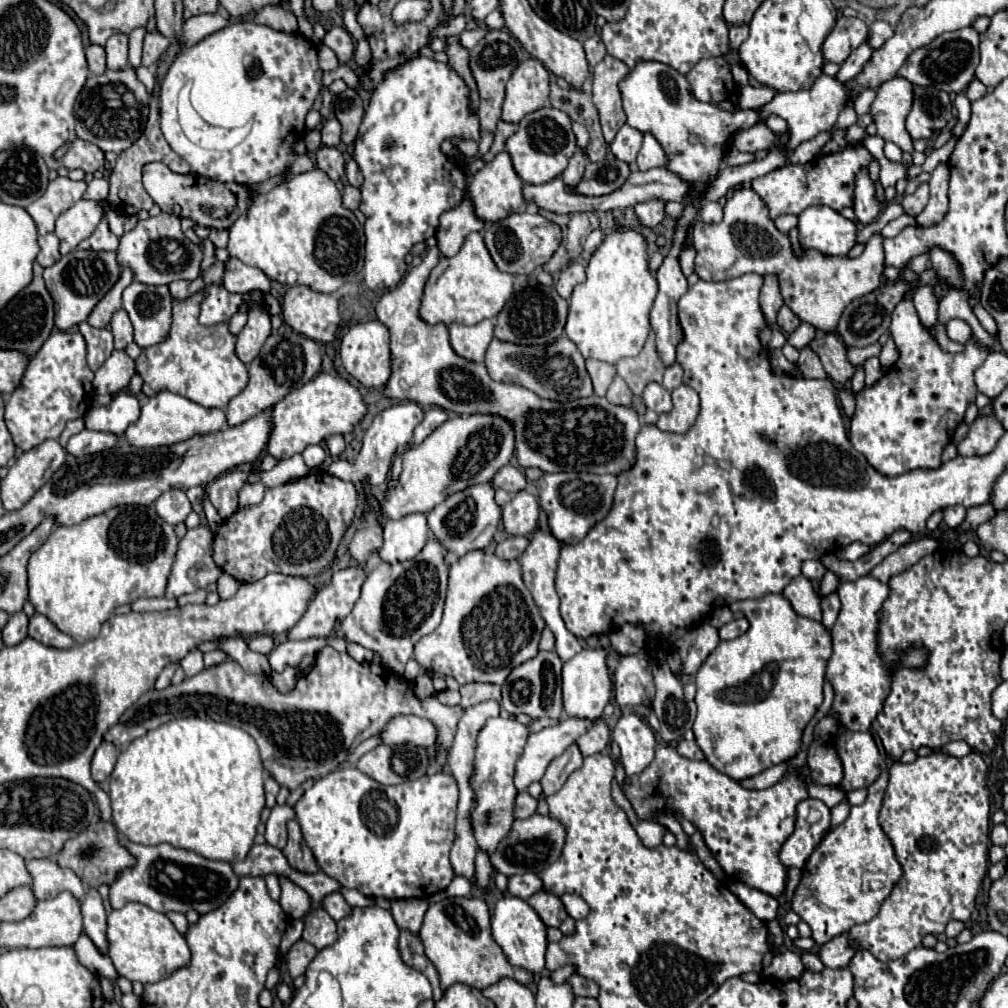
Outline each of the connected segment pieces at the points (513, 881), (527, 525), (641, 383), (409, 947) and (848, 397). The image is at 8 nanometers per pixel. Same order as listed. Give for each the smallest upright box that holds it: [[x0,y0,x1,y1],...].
[[508,872,544,900],[502,490,540,536],[616,332,664,396],[398,932,442,1000],[836,390,854,416]]

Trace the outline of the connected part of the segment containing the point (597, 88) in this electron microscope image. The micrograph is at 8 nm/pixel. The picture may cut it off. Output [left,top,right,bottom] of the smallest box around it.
[592,54,630,144]

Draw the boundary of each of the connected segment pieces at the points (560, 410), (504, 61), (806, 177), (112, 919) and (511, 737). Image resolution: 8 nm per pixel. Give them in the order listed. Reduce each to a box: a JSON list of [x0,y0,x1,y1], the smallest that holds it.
[[376,248,640,474],[470,30,526,130],[752,146,872,218],[106,902,190,984],[470,716,528,856]]

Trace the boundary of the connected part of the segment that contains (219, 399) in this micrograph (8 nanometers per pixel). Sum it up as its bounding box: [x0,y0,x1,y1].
[136,292,248,410]

